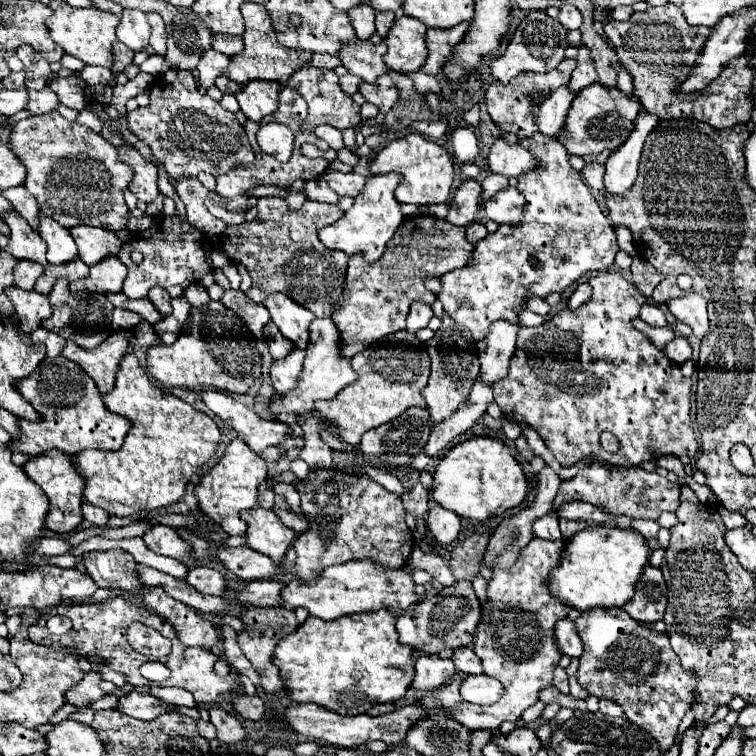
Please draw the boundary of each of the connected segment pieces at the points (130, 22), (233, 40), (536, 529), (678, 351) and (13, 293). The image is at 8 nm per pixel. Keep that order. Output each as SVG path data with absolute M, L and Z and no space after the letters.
M123 9L121 23L117 27L117 39L133 51L145 51L149 47L151 29L143 11Z
M215 35L213 49L217 49L219 53L227 53L229 57L233 57L233 55L241 53L243 39L241 37L229 37L229 35Z
M545 515L545 517L539 517L535 523L533 523L533 535L535 537L541 537L541 539L561 539L561 531L559 531L559 525L557 525L557 517L555 515Z
M675 337L667 347L665 347L665 355L669 357L669 359L673 359L675 363L685 363L687 359L691 359L691 353L693 353L693 349L691 349L691 345L687 343L687 339L685 337Z
M19 287L5 289L5 295L15 307L21 335L31 335L37 327L41 327L43 319L51 317L51 305L45 295L39 295L35 291L23 291Z

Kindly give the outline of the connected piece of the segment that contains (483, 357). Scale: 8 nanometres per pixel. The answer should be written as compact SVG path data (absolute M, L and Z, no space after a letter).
M495 321L489 327L487 337L477 343L477 355L479 355L479 363L481 363L479 377L485 383L495 383L507 375L509 361L515 355L519 329L521 329L521 325L517 325L517 323Z

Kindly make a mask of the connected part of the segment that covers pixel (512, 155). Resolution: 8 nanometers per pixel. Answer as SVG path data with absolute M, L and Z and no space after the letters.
M495 137L487 155L489 169L505 177L519 177L521 173L537 169L537 157L521 145L509 145L503 137Z

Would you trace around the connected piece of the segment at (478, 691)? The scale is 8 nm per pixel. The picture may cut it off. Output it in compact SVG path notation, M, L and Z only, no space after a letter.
M469 675L463 679L461 697L475 705L491 705L501 699L503 685L489 675Z

